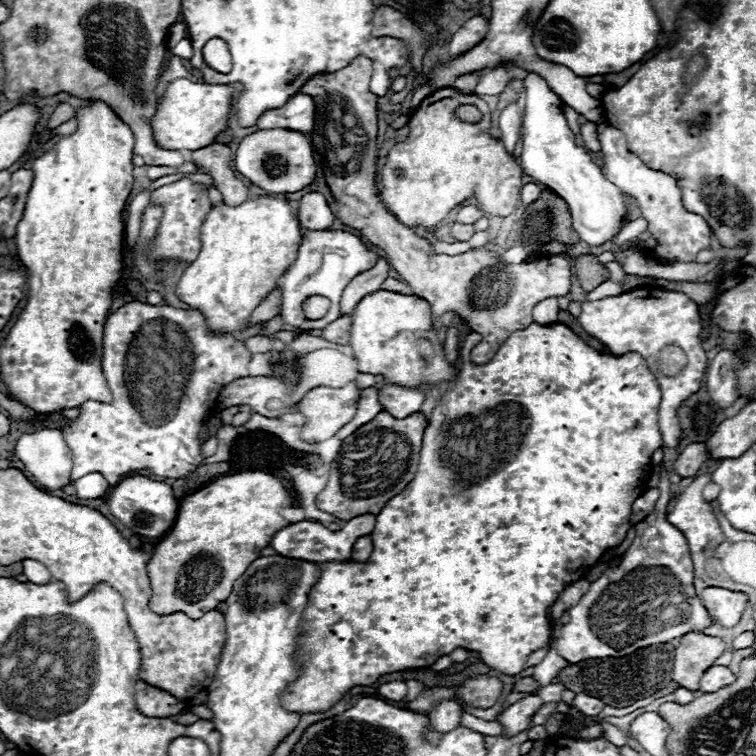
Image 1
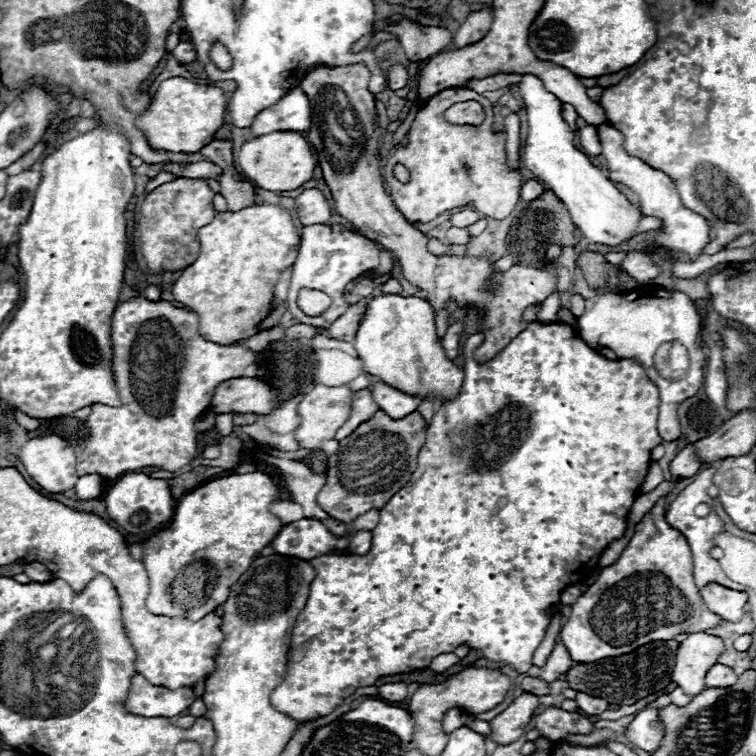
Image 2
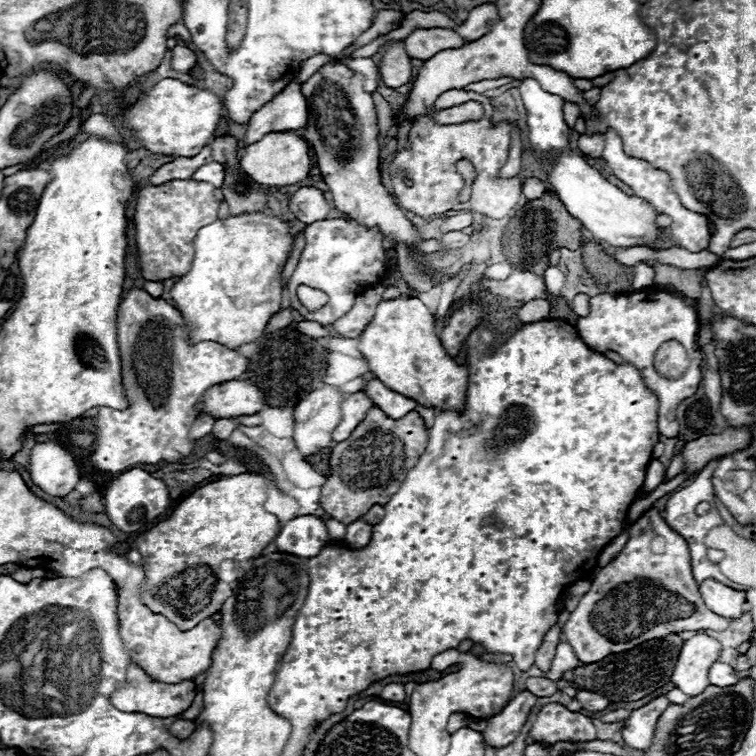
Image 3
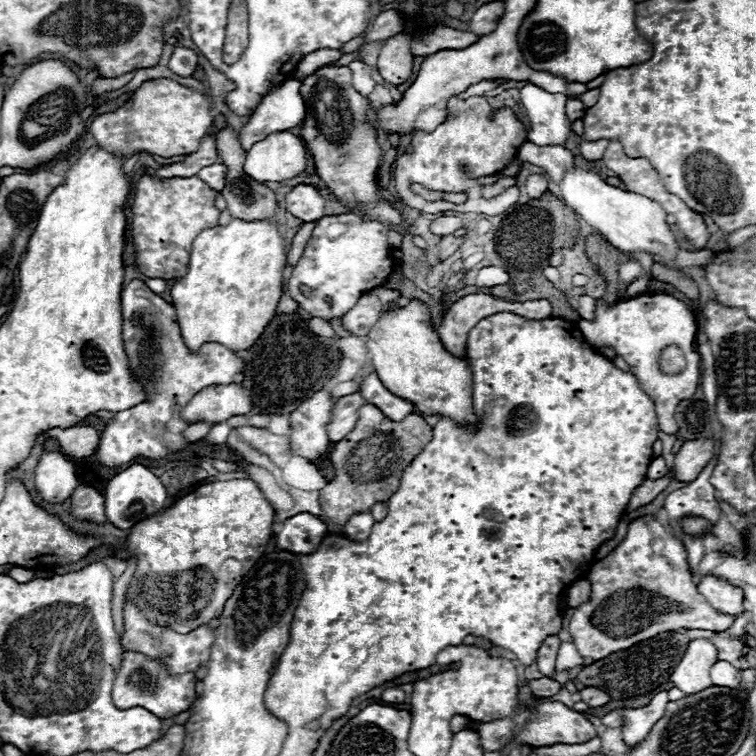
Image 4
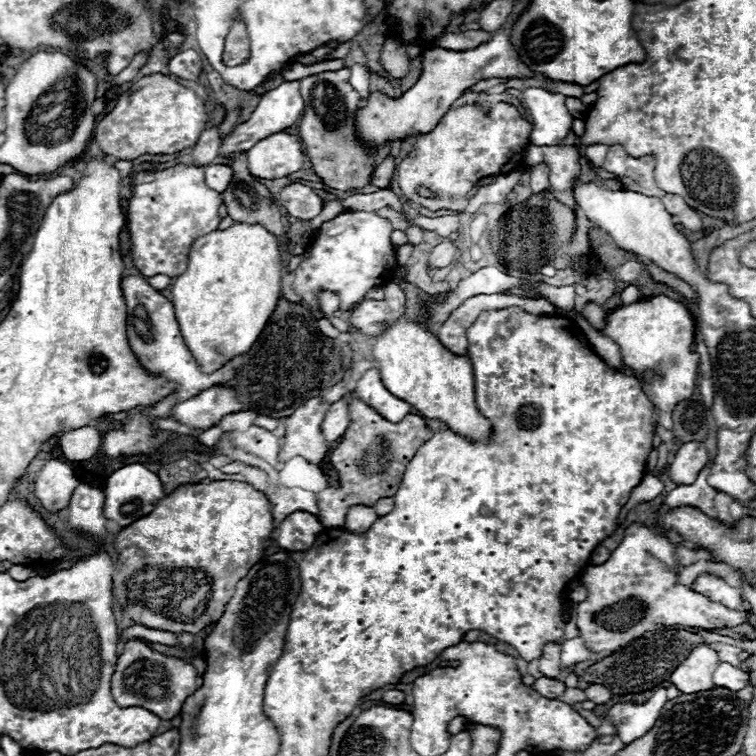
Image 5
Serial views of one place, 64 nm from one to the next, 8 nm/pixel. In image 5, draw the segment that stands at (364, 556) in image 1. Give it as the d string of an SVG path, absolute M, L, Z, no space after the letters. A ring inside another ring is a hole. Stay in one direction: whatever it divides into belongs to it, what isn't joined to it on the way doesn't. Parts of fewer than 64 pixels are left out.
M356 504L350 506L348 514L346 514L346 528L352 532L366 532L366 528L370 528L370 524L376 520L376 512L372 506L364 506L364 504Z

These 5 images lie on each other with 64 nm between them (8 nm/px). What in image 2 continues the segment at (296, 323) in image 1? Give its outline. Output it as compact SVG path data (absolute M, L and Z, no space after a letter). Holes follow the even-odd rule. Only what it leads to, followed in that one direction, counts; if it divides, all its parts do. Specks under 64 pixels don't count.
M312 224L302 228L302 242L298 250L298 258L292 266L292 280L288 290L288 312L292 312L302 324L314 324L316 328L328 328L338 316L348 310L348 302L344 298L346 286L362 276L368 270L378 268L380 264L380 246L378 242L366 238L358 230L344 230L342 224ZM314 288L332 298L332 304L320 316L306 316L298 304L298 290Z

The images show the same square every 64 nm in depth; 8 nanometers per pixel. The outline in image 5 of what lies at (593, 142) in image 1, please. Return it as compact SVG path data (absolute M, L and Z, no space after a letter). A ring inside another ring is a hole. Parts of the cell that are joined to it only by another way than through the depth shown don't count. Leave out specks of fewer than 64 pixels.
M594 144L584 147L582 154L585 154L585 157L592 162L592 166L602 166L604 158L606 158L606 152L608 152L608 146Z

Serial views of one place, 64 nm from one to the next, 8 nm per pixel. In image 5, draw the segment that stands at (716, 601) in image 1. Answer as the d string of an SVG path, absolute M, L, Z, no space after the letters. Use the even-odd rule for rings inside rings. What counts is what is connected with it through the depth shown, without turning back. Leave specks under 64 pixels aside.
M700 574L692 582L692 590L700 592L702 596L706 596L712 602L726 604L728 608L742 608L740 592L736 588L732 588L730 584L726 584L722 578L714 576L714 574Z

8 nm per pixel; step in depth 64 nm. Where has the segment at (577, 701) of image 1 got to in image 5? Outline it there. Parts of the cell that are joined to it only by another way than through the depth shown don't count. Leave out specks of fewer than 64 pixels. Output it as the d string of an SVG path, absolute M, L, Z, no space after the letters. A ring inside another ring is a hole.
M592 684L592 686L588 686L586 690L586 698L588 700L592 700L594 704L604 704L604 702L608 702L610 700L610 690L606 688L606 686L602 686L602 684Z

